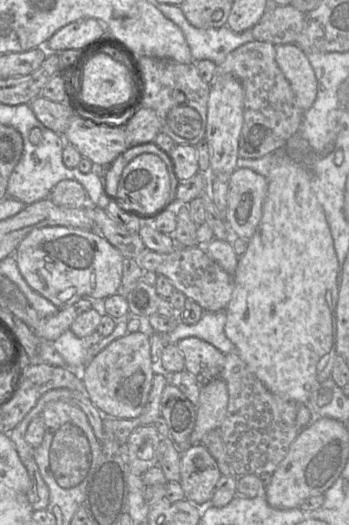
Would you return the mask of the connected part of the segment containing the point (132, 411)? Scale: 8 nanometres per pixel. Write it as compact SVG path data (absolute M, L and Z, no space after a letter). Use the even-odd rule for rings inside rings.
M136 331L136 332L131 332L127 333L123 337L120 337L118 339L115 339L112 341L109 345L107 345L102 351L100 351L85 367L81 370L81 379L84 383L86 393L92 403L99 409L99 411L104 415L104 416L112 416L115 418L123 418L123 419L130 419L130 418L136 418L138 417L142 411L143 408L148 400L148 395L150 393L150 390L152 388L152 381L153 377L156 372L163 372L161 370L157 370L154 367L154 364L152 363L151 360L151 349L150 349L150 335L147 333L144 333L142 331Z

